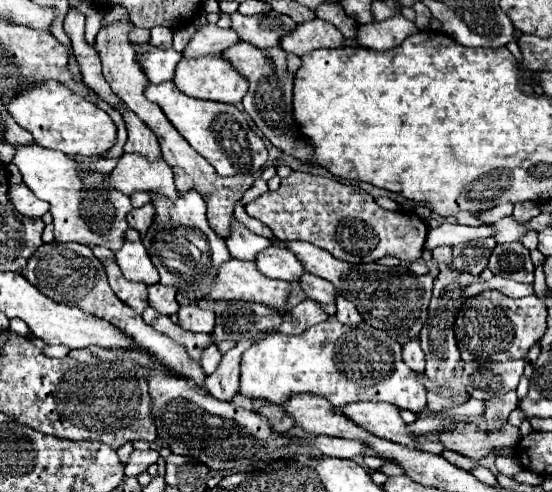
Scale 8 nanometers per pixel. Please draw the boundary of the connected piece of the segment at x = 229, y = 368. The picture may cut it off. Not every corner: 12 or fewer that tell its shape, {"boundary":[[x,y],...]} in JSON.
{"boundary":[[268,332],[240,340],[222,356],[206,378],[216,400],[232,400],[238,392],[240,358]]}

